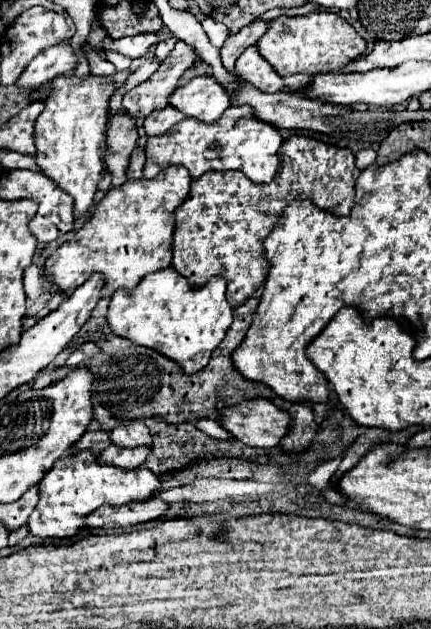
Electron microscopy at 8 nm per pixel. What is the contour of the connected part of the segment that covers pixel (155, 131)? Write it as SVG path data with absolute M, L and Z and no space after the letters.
M167 106L165 110L157 110L157 114L149 114L143 122L143 128L147 136L163 136L183 118L185 116L179 110L173 110L173 106Z

